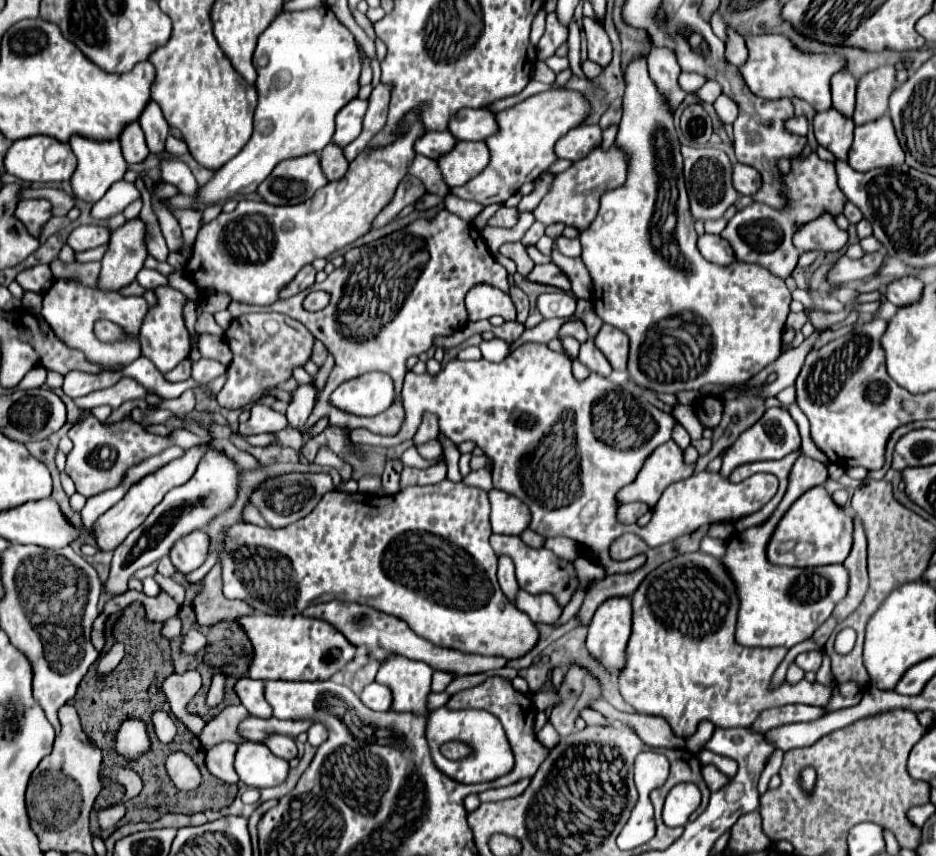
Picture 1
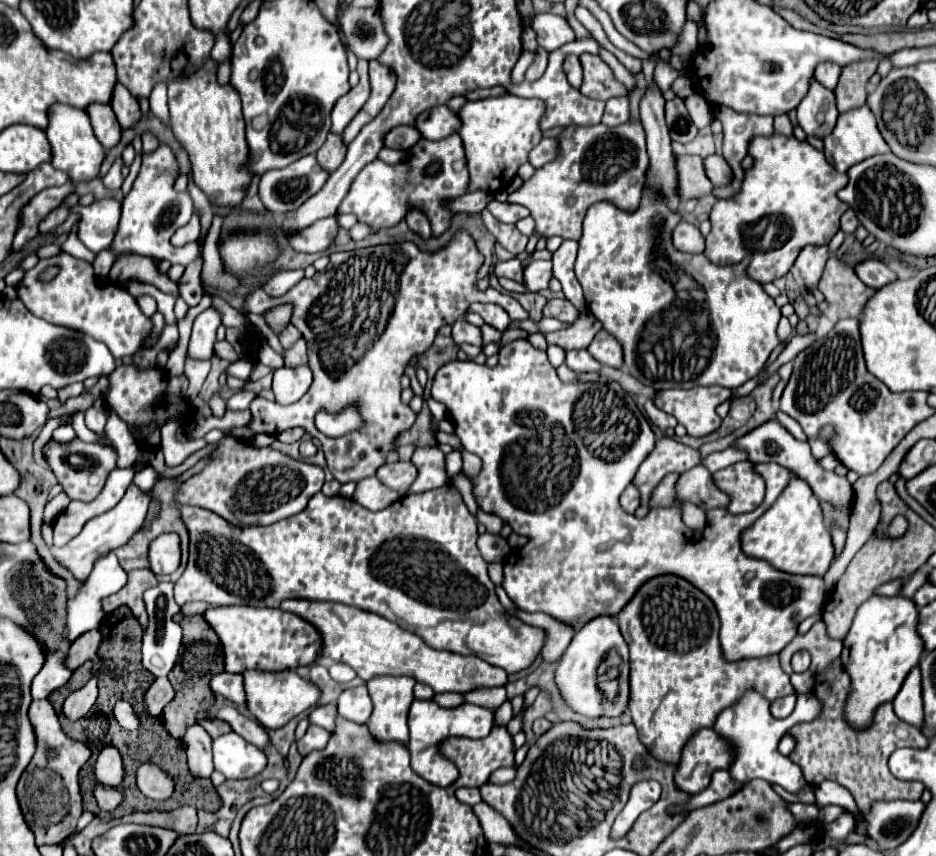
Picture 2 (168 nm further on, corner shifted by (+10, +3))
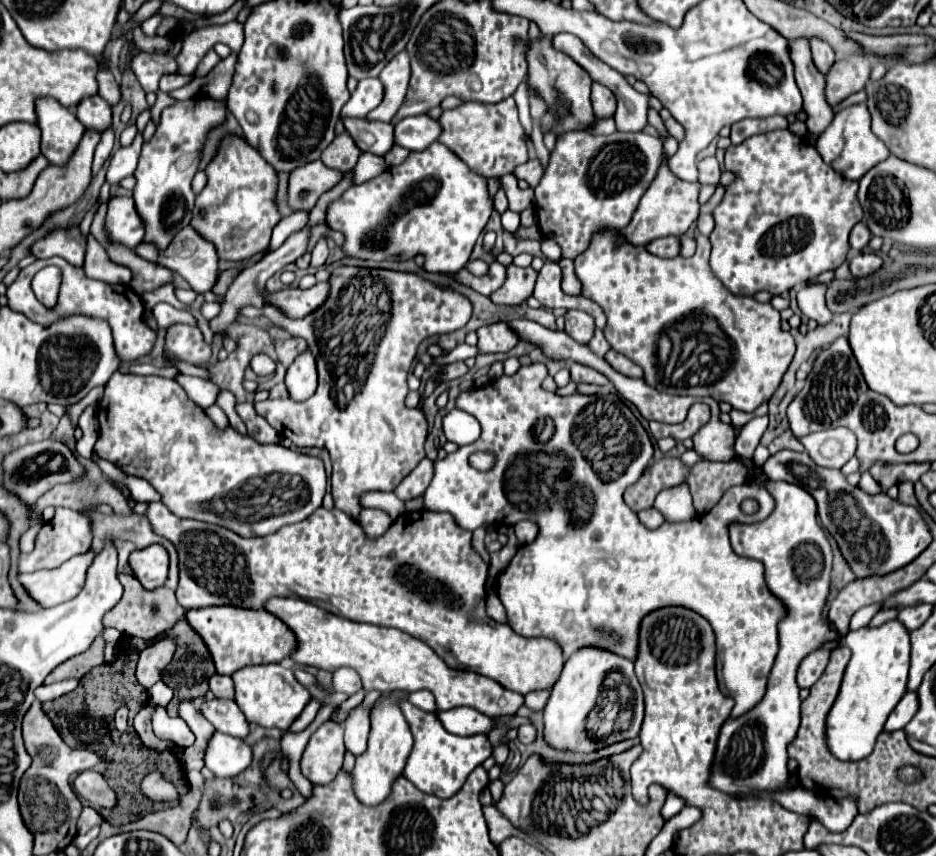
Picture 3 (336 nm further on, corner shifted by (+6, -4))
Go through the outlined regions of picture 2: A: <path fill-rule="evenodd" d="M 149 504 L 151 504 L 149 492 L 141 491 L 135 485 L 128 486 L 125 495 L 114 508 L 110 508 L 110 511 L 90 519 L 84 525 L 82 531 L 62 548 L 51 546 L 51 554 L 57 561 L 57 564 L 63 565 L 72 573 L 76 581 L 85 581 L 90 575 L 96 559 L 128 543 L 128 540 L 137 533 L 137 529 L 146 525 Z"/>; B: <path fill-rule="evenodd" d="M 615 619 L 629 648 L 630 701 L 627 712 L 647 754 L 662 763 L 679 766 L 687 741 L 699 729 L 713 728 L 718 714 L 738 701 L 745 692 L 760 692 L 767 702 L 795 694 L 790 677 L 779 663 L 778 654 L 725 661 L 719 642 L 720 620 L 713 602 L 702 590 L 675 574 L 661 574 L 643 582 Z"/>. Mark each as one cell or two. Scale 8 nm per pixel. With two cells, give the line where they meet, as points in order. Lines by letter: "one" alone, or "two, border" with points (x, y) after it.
A: one
B: one

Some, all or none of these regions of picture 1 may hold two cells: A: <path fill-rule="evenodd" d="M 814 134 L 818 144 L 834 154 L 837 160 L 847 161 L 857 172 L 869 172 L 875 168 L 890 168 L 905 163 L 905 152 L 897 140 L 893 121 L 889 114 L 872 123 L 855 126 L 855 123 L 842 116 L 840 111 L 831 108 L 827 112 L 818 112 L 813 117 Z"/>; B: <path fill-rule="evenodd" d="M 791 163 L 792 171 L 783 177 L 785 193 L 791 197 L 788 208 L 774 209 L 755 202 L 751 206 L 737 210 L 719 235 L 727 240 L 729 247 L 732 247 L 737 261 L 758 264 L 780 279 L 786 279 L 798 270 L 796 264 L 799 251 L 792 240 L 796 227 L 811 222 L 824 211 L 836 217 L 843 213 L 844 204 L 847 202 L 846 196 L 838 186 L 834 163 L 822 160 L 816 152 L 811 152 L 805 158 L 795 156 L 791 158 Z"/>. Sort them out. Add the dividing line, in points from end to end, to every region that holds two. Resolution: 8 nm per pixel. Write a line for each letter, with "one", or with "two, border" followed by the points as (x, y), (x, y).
A: two, border (855, 126), (851, 145), (847, 152), (847, 160)
B: one

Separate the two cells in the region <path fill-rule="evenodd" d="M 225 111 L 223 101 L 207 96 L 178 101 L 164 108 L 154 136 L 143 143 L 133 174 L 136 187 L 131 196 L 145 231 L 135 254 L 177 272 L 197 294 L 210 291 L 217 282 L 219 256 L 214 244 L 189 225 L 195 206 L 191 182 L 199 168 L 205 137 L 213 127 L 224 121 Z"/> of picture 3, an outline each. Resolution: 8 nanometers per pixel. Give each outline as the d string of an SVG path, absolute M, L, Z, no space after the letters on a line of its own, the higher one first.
M200 96L200 98L197 100L195 97L190 98L186 101L178 101L176 104L167 106L164 108L161 112L160 117L160 125L156 127L156 131L154 136L151 137L149 141L146 141L143 143L139 162L136 168L136 172L134 172L133 176L136 178L136 187L134 187L133 192L131 193L131 196L134 199L135 204L135 211L137 215L139 216L139 219L142 220L142 224L144 227L145 233L143 233L143 239L142 243L147 246L153 247L155 251L158 251L159 254L162 252L165 252L167 248L170 247L170 244L172 243L172 239L175 238L175 236L180 232L183 228L186 228L186 226L189 226L190 221L192 220L192 215L194 211L195 206L195 192L192 191L192 179L194 178L195 174L197 173L197 169L199 168L199 161L201 157L201 151L203 150L203 143L205 141L205 137L207 133L217 125L221 124L225 119L225 103L223 101L216 101L213 100L213 98L207 97L207 96Z
M190 225L178 232L165 252L159 254L153 247L141 243L135 254L145 258L145 260L155 261L155 264L164 266L171 272L177 272L181 278L189 283L191 290L194 290L197 294L210 291L219 278L219 256L217 255L216 247L209 240L205 240L204 236Z

